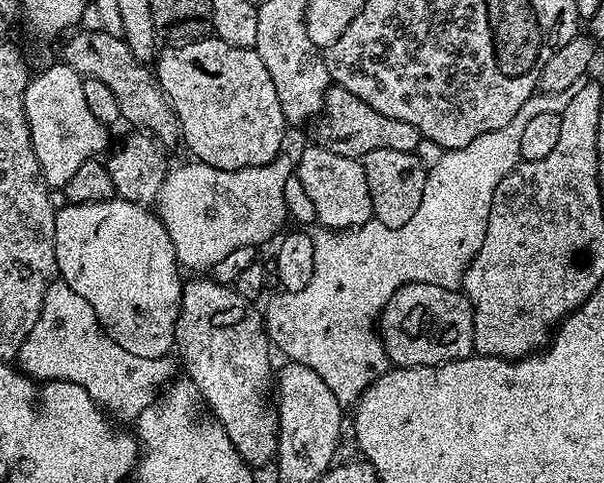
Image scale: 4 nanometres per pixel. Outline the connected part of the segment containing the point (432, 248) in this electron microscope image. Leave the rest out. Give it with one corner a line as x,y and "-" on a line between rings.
537,91
522,102
518,114
514,114
502,130
478,134
478,138
474,138
474,142
466,142
466,146
441,151
436,165
428,168
422,206
418,206
418,214
414,214
410,222
397,228
387,228
373,218
358,228
340,230
340,280
332,280
332,292
308,296
308,312
292,312
292,354
287,359
310,366
310,370
330,386
330,394
338,398
341,406
355,405
360,395
389,370
390,361
380,340
378,321
392,295
407,284
433,284
454,289
463,285
470,262
484,245
488,215
497,199
498,189
521,163
522,130
526,122
537,114
564,112
566,106
570,106
571,97
572,92

